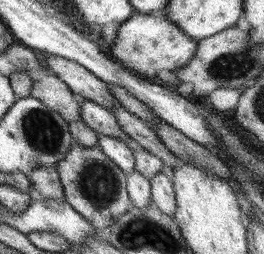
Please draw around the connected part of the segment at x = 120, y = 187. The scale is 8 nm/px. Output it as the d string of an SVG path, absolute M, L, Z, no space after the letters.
M74 142L66 157L55 166L63 185L65 201L98 231L110 227L118 216L133 207L127 191L127 175L98 145L86 147Z

